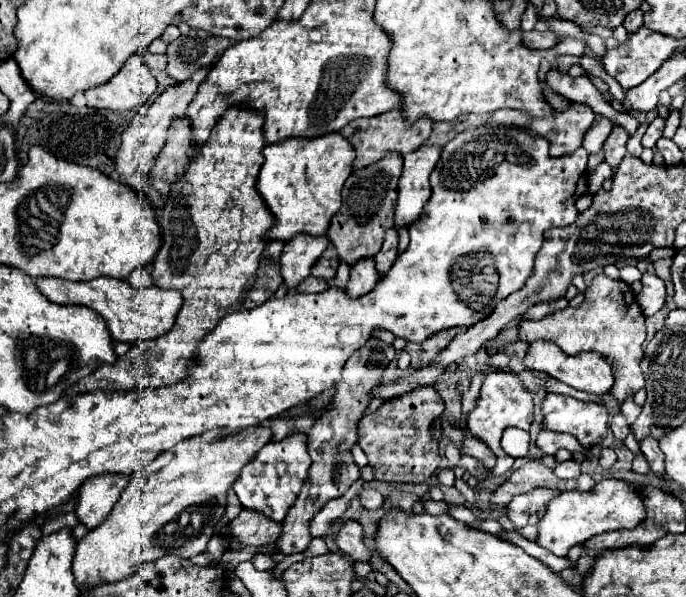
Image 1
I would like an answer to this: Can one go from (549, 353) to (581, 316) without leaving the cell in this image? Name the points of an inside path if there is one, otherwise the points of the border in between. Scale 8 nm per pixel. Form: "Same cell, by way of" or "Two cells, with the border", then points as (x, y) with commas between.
Two cells, with the border (529, 343), (540, 339), (551, 341), (557, 344), (565, 354), (570, 355), (579, 354), (582, 351), (595, 351), (604, 355), (610, 361), (611, 366)

